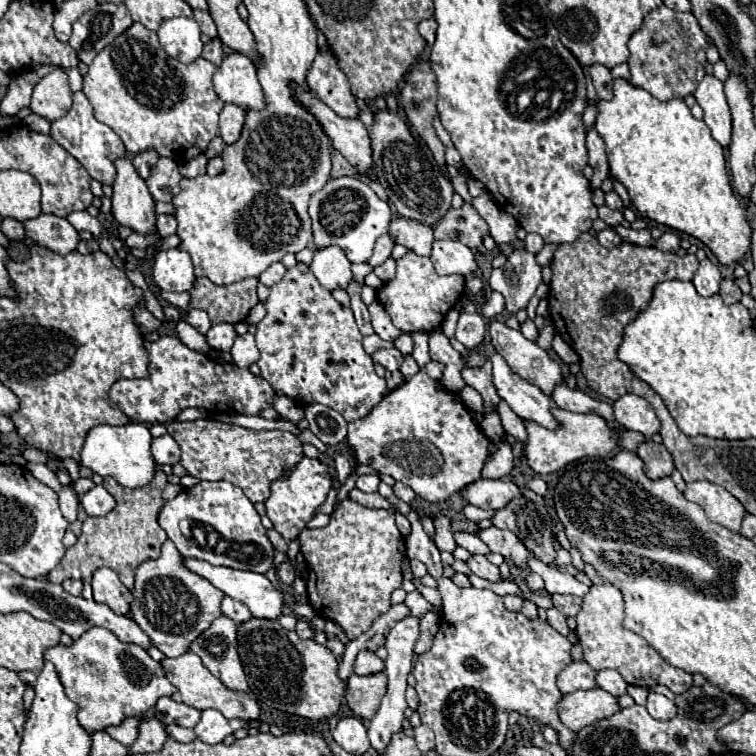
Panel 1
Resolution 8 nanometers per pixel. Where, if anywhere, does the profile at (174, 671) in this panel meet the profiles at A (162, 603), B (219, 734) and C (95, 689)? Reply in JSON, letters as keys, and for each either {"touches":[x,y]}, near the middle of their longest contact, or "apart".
{"A":{"touches":[177,655]},"B":{"touches":[224,715]},"C":{"touches":[168,679]}}

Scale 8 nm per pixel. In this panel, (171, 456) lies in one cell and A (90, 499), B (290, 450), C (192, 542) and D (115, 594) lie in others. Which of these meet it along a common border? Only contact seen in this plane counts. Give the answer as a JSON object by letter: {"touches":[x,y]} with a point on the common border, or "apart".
{"A":"apart","B":{"touches":[176,443]},"C":"apart","D":"apart"}

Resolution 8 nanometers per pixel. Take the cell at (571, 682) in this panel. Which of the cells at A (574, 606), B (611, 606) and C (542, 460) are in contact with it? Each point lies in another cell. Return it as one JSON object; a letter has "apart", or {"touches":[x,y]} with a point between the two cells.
{"A":"apart","B":{"touches":[590,665]},"C":"apart"}

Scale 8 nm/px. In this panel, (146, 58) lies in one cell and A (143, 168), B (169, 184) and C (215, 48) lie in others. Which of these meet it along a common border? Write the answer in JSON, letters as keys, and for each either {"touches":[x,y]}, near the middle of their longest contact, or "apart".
{"A":{"touches":[147,149]},"B":{"touches":[171,158]},"C":{"touches":[209,61]}}

